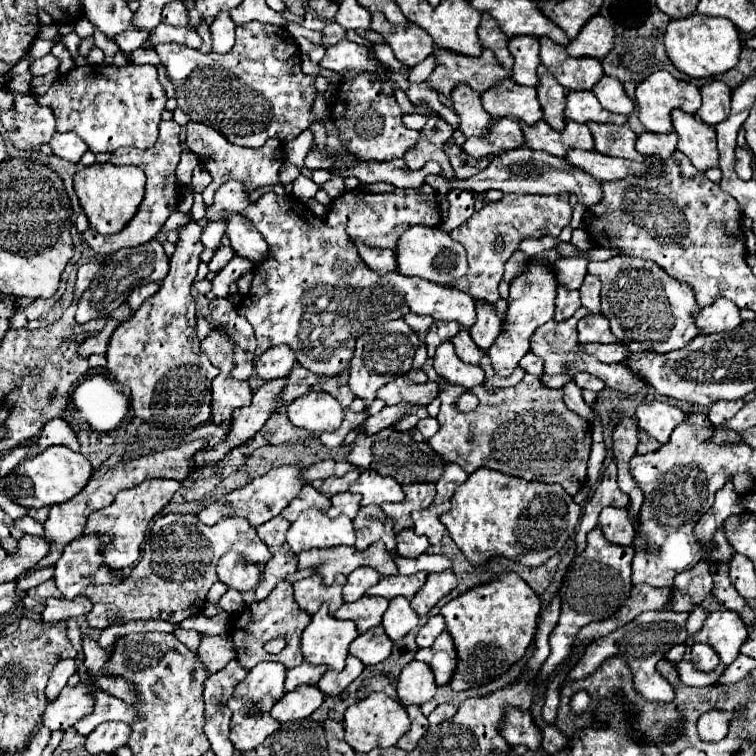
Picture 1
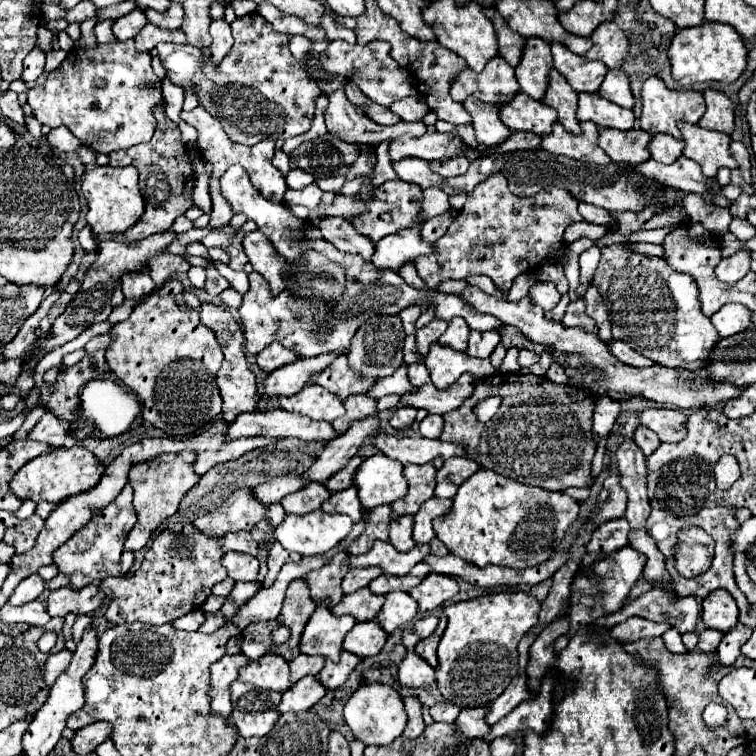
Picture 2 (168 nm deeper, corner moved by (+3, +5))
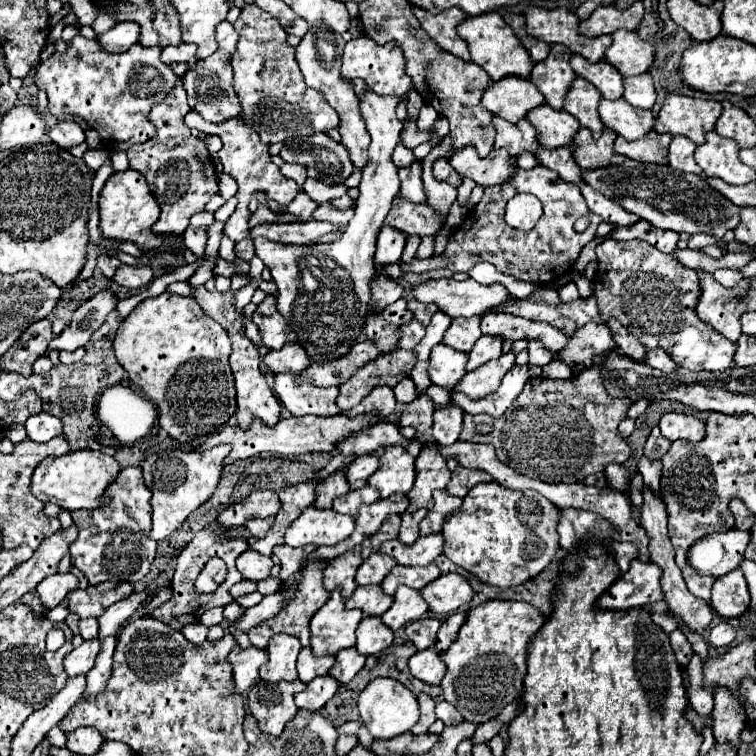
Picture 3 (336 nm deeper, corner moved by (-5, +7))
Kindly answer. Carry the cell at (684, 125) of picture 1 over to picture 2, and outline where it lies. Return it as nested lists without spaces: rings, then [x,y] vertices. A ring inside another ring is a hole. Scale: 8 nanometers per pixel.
[[[680,121],[678,129],[686,143],[684,155],[696,161],[706,177],[714,177],[720,167],[728,167],[728,169],[738,167],[728,151],[728,145],[732,141],[730,135],[710,131],[686,121]]]

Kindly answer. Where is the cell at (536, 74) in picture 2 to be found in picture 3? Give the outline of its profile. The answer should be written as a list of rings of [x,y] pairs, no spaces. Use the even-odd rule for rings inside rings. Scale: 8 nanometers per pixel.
[[[552,45],[548,59],[536,63],[532,69],[530,81],[542,91],[546,103],[556,111],[564,109],[564,97],[576,79],[576,73],[570,67],[570,57],[572,51],[568,47]]]

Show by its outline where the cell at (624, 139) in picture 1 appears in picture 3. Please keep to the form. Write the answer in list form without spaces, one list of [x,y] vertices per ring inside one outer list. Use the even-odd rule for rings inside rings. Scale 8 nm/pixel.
[[[656,131],[646,133],[642,139],[626,141],[624,137],[616,139],[616,153],[626,155],[628,159],[642,163],[668,163],[668,147],[672,143],[672,135],[660,135]]]

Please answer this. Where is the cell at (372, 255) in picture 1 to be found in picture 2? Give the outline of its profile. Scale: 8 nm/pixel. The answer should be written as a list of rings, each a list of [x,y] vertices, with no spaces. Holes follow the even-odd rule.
[[[326,217],[320,221],[318,227],[320,227],[324,239],[334,243],[338,249],[348,251],[348,253],[358,253],[366,261],[370,261],[370,257],[374,253],[374,243],[368,241],[366,237],[362,237],[360,233],[356,233],[352,223],[344,221],[340,217]]]

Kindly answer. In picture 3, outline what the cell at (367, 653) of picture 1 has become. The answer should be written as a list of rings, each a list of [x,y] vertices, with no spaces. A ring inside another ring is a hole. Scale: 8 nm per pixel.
[[[364,617],[358,625],[358,631],[356,631],[356,649],[362,653],[362,655],[374,655],[374,653],[380,653],[384,651],[394,635],[392,635],[392,629],[388,629],[380,617]]]

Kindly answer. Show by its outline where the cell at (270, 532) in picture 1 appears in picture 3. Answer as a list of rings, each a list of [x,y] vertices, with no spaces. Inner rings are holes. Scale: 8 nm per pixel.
[[[250,517],[250,519],[246,519],[244,525],[246,525],[248,531],[250,531],[252,535],[256,535],[256,537],[264,537],[264,535],[268,533],[268,529],[270,529],[268,517]]]

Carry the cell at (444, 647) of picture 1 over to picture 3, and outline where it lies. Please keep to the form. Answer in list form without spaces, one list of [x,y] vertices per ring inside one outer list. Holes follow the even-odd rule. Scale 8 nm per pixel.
[[[454,613],[454,615],[450,615],[450,617],[440,625],[440,629],[438,629],[438,639],[436,639],[436,645],[434,645],[440,655],[444,655],[446,649],[456,641],[458,631],[460,631],[460,627],[464,625],[464,621],[466,621],[466,613]]]

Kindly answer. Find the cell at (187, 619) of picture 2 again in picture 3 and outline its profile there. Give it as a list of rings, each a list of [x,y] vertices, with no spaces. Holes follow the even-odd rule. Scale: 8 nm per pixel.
[[[194,623],[194,625],[186,625],[182,635],[196,647],[200,647],[204,641],[206,641],[206,635],[208,635],[208,627],[204,627],[202,623]]]

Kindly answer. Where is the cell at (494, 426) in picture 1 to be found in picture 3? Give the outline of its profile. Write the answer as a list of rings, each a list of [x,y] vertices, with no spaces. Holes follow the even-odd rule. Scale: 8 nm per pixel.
[[[600,367],[582,369],[580,373],[572,375],[570,379],[564,379],[564,381],[536,377],[524,385],[524,391],[516,397],[516,401],[506,411],[506,415],[494,419],[494,417],[466,413],[460,441],[494,445],[496,455],[502,463],[510,465],[512,469],[516,469],[518,473],[524,473],[528,477],[536,477],[536,479],[548,481],[548,483],[576,483],[588,475],[604,473],[608,463],[624,463],[630,457],[628,441],[618,433],[618,423],[626,417],[626,411],[632,403],[634,403],[632,399],[616,399],[616,397],[608,395],[608,391],[602,383]],[[478,423],[488,423],[488,425],[492,425],[494,431],[490,435],[478,435],[478,433],[474,433],[474,427]]]

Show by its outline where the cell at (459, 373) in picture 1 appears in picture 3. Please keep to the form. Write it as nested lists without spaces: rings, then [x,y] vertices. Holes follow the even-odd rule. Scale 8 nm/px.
[[[438,343],[430,353],[430,367],[428,367],[430,381],[438,387],[452,391],[458,385],[458,381],[466,375],[466,363],[468,363],[466,353],[450,349],[444,343]]]

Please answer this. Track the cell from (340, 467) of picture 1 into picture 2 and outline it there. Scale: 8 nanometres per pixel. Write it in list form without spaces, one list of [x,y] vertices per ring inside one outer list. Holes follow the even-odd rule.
[[[284,473],[284,475],[278,475],[258,487],[254,487],[254,495],[258,499],[262,499],[262,503],[266,505],[272,505],[272,503],[280,503],[282,497],[286,497],[288,493],[294,493],[298,491],[300,487],[306,487],[308,481],[302,477],[302,475],[294,475],[294,473]]]

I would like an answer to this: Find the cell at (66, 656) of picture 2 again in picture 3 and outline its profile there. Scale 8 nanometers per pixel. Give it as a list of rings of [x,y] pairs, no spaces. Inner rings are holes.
[[[90,639],[84,641],[80,647],[76,647],[72,653],[66,655],[64,659],[64,667],[68,675],[80,675],[80,673],[88,673],[94,663],[96,663],[96,655],[100,651],[100,641],[98,639]]]

